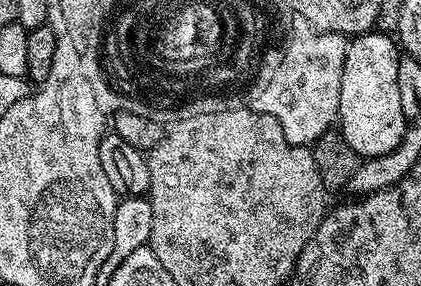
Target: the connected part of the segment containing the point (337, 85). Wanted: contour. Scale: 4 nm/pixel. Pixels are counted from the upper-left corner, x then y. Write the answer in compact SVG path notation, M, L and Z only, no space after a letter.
M312 26L292 29L283 62L275 70L271 82L251 105L254 112L271 114L283 126L283 138L295 146L312 145L324 132L330 131L338 119L339 90L343 86L343 62L347 58L349 40L339 32L318 32Z

